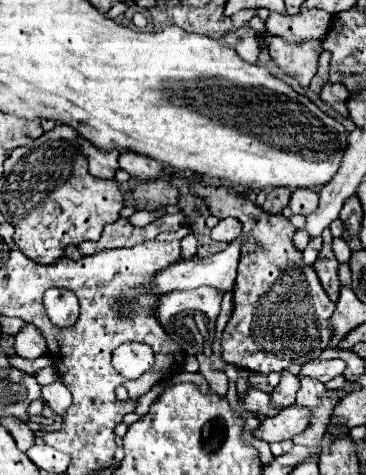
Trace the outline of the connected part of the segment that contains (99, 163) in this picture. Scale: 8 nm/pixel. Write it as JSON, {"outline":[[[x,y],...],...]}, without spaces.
{"outline":[[[81,140],[81,148],[89,160],[89,174],[95,178],[113,178],[119,170],[119,150],[103,152],[95,148],[91,142]]]}

